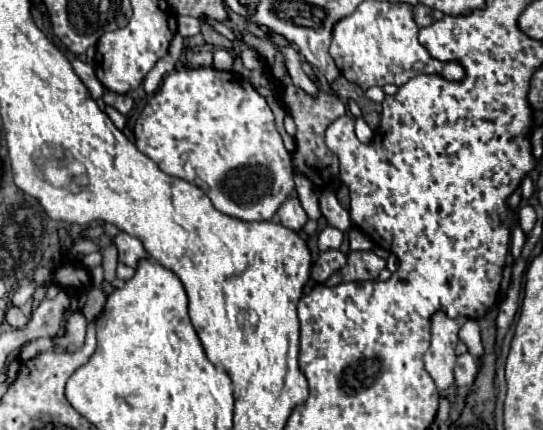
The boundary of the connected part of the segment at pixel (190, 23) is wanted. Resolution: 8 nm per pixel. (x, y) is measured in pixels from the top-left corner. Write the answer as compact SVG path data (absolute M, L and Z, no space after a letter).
M179 16L177 20L179 20L179 22L177 22L177 26L179 26L177 32L179 32L183 38L199 34L201 22L199 22L197 18L191 18L191 16Z

